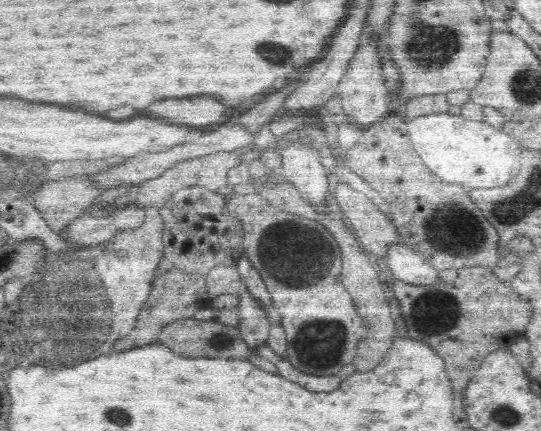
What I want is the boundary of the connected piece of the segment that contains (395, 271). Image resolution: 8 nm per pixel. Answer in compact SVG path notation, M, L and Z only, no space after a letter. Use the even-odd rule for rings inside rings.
M401 242L390 244L380 267L385 275L415 286L433 286L439 284L439 272L431 266L428 259Z

